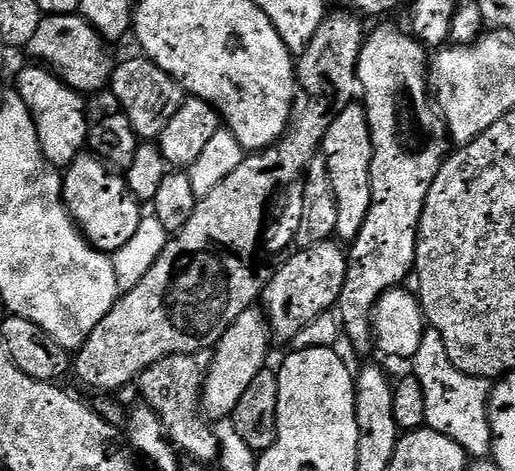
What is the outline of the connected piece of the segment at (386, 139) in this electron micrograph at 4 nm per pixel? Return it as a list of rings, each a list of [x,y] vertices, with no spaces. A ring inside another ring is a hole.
[[[381,26],[377,31],[370,33],[366,37],[363,48],[361,49],[361,55],[357,61],[357,84],[360,93],[365,93],[365,99],[363,99],[363,105],[365,107],[365,115],[369,121],[369,127],[371,128],[371,144],[373,145],[373,163],[371,164],[371,208],[367,212],[367,220],[363,220],[363,228],[359,232],[359,236],[348,247],[347,261],[349,267],[347,268],[347,276],[345,277],[345,283],[341,289],[341,295],[337,301],[335,307],[336,313],[339,315],[340,325],[343,327],[343,334],[349,337],[349,342],[358,350],[359,353],[365,354],[374,345],[373,341],[373,323],[371,321],[373,316],[373,309],[378,300],[389,290],[398,289],[402,285],[401,282],[405,277],[412,275],[415,270],[415,263],[417,261],[417,225],[421,223],[421,213],[425,207],[425,201],[427,200],[427,192],[431,188],[431,184],[435,180],[435,176],[441,170],[441,164],[445,161],[447,155],[450,153],[449,146],[451,147],[450,139],[447,137],[447,123],[440,113],[437,114],[433,111],[433,106],[429,103],[429,98],[425,95],[425,78],[427,82],[427,58],[425,62],[425,54],[427,54],[426,47],[415,44],[413,36],[407,32],[396,30],[393,26]]]

